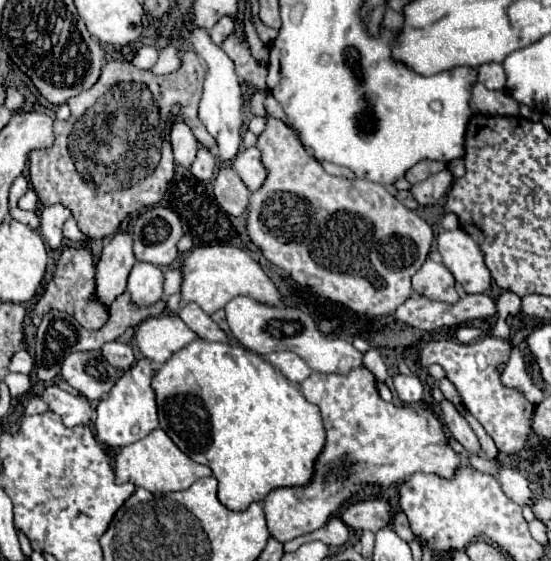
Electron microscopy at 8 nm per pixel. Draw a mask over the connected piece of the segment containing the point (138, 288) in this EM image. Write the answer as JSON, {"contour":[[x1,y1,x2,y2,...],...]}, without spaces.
{"contour":[[136,263,128,277,128,293,136,305,148,307,162,299,162,283,164,275,158,265]]}

